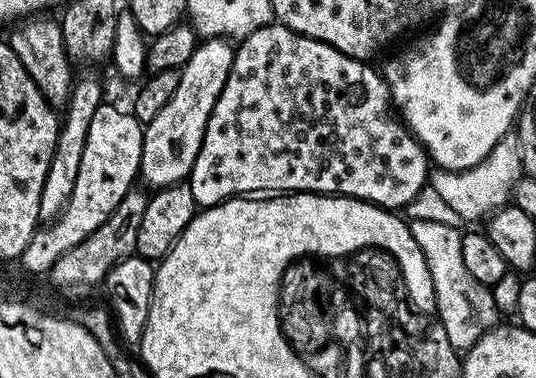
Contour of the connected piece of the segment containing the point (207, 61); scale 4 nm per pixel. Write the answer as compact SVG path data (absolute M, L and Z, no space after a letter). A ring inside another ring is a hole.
M225 38L202 39L199 42L186 66L181 68L180 85L176 85L172 101L168 101L168 105L164 105L164 109L160 109L160 113L156 113L156 117L145 124L140 157L141 182L151 183L151 188L161 189L183 182L189 176L196 161L196 153L200 153L200 145L204 141L208 117L228 81L235 50L235 44Z

